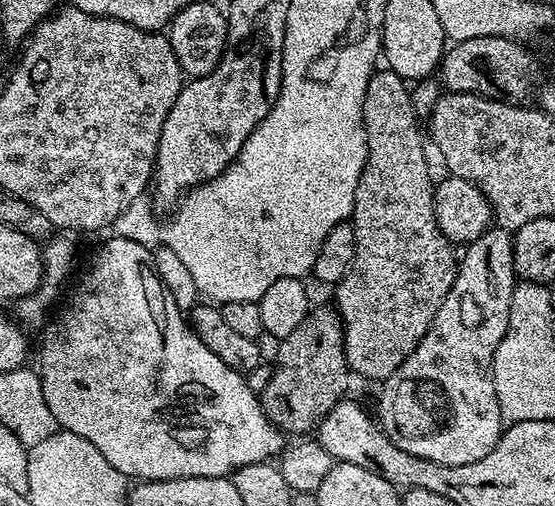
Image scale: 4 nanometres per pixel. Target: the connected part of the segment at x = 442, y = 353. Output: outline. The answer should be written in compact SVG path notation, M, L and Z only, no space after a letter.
M492 226L488 228L485 234L481 234L481 238L477 238L462 249L457 260L457 271L453 286L449 290L449 294L445 294L445 300L441 302L433 322L427 327L425 338L421 338L421 342L417 342L417 350L413 350L413 354L409 354L409 358L405 358L405 362L401 362L401 366L397 366L395 373L382 381L380 388L383 389L379 392L377 423L381 431L389 438L389 442L393 442L393 446L397 446L397 450L405 450L405 454L413 454L418 460L428 460L434 464L465 466L469 462L481 462L481 458L485 458L485 454L489 454L489 450L493 450L493 446L497 446L505 425L501 418L501 406L497 402L495 379L491 376L490 370L491 364L495 360L497 346L501 342L501 338L505 338L505 330L509 326L511 299L515 293L517 283L515 267L513 266L511 238L512 233L508 232L506 228Z

